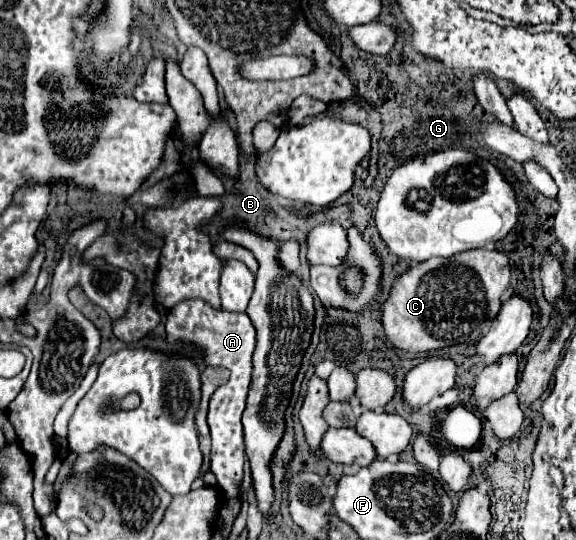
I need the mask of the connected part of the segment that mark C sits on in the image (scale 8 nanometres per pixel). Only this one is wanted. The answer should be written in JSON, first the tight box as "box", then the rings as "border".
{"box":[381,249,509,353],"border":[[[471,249],[449,259],[415,263],[399,275],[381,307],[385,337],[395,349],[407,353],[429,353],[475,341],[499,313],[509,279],[509,261],[505,253],[495,249]]]}

